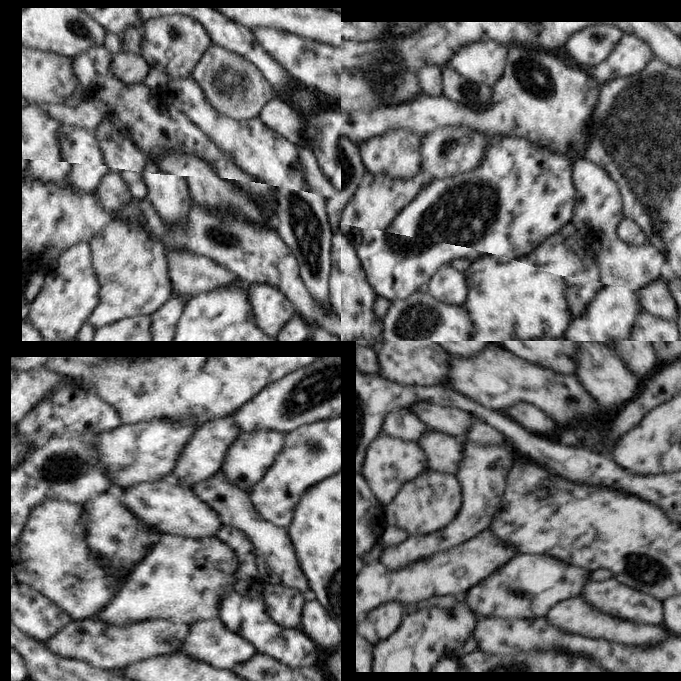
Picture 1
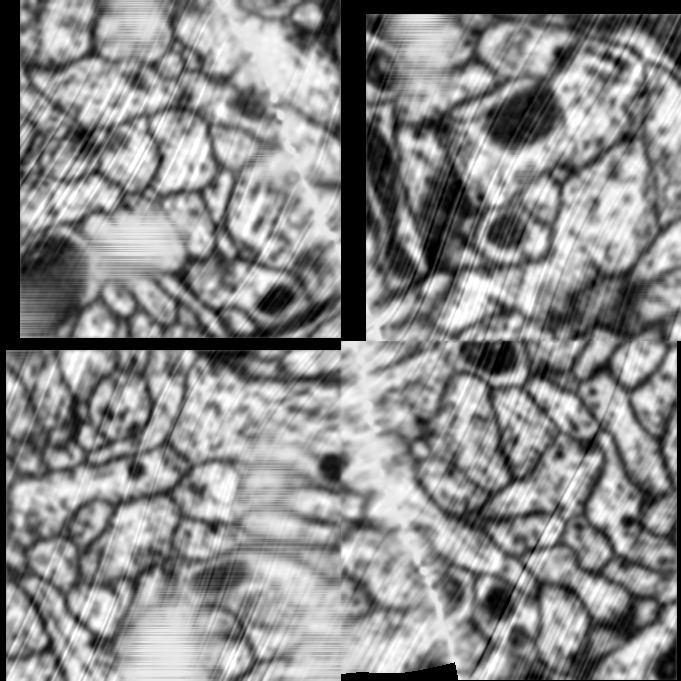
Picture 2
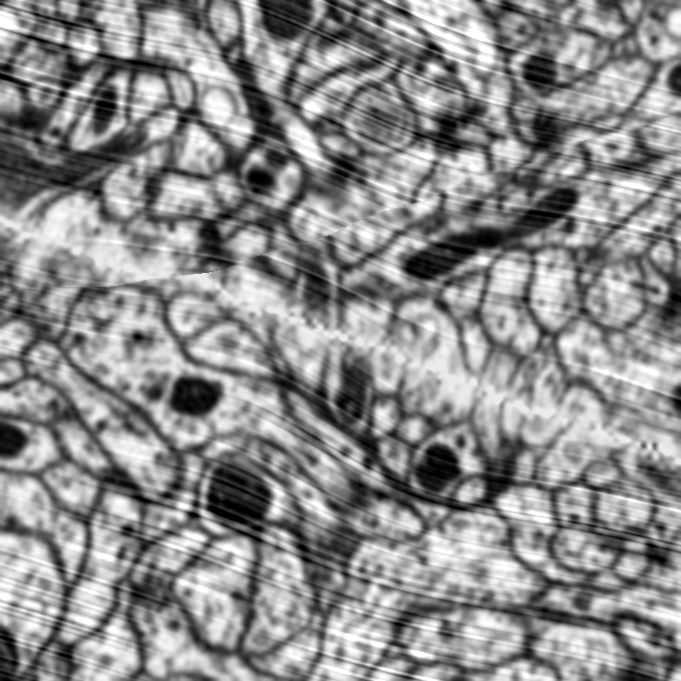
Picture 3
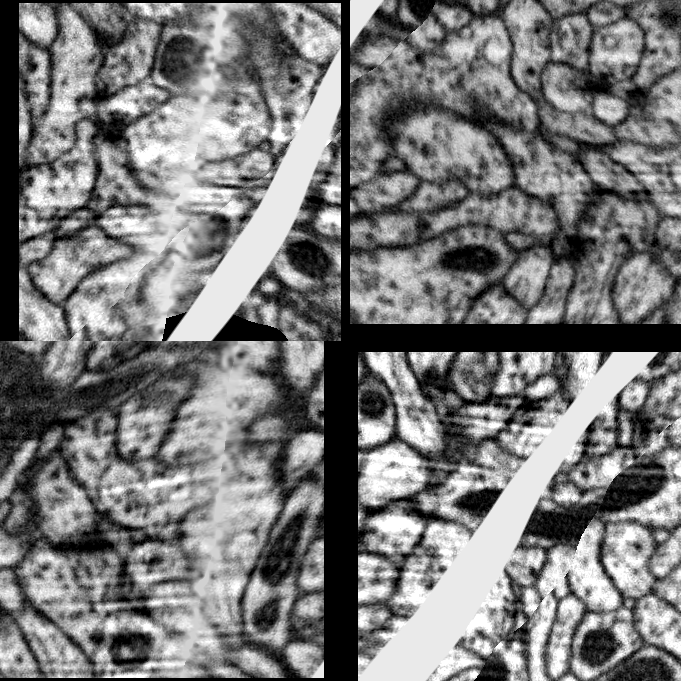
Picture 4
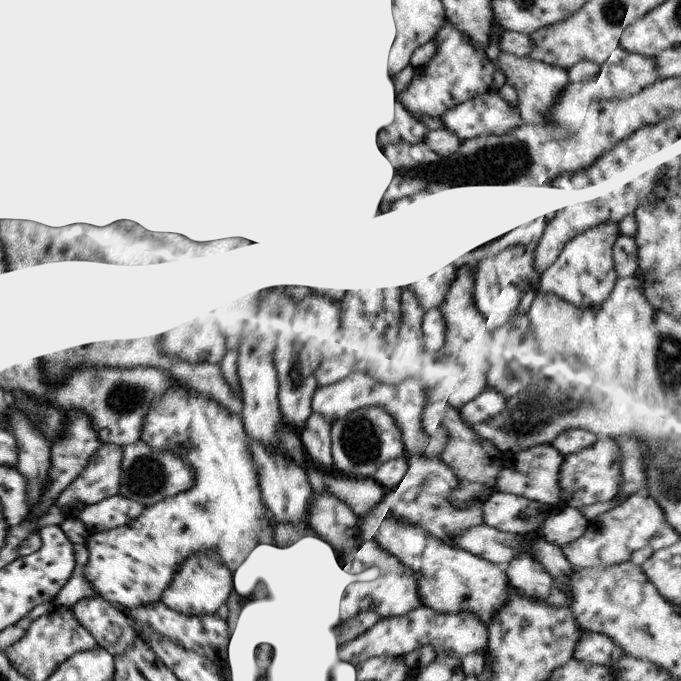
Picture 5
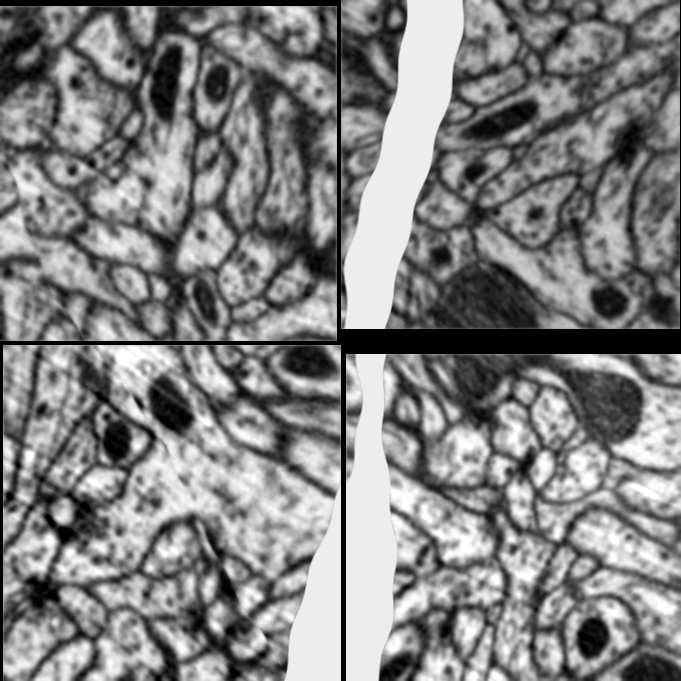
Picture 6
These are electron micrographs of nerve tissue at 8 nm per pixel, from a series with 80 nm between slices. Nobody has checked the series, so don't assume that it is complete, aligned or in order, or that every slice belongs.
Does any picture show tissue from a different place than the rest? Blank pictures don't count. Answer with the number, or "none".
none

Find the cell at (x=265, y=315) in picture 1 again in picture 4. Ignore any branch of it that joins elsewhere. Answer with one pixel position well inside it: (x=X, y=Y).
(x=397, y=528)

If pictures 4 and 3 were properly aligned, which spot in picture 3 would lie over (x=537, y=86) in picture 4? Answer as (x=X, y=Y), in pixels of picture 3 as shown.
(x=545, y=554)

